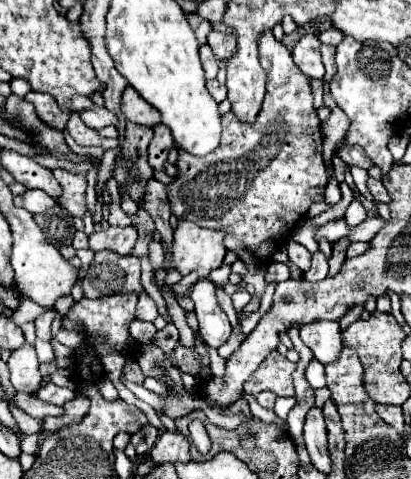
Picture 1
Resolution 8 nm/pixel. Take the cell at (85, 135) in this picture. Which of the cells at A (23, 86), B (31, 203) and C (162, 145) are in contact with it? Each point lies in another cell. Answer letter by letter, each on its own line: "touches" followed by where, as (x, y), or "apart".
A: apart
B: apart
C: apart

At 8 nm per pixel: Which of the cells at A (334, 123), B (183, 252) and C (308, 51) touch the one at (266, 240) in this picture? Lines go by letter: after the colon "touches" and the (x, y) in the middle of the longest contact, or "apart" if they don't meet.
A: touches (322, 144)
B: touches (208, 228)
C: touches (297, 66)

